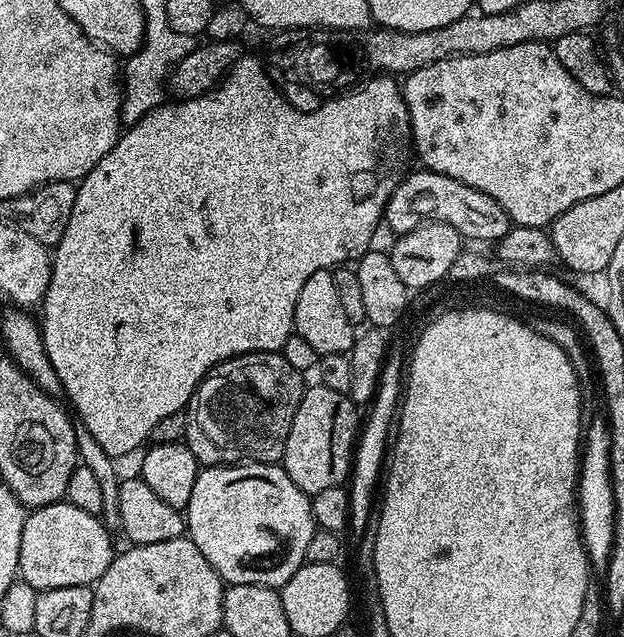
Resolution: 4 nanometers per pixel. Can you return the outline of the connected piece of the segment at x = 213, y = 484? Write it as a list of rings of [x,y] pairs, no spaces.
[[[279,463],[201,467],[186,509],[186,532],[228,584],[257,584],[277,590],[303,568],[306,546],[317,531],[312,502]]]

